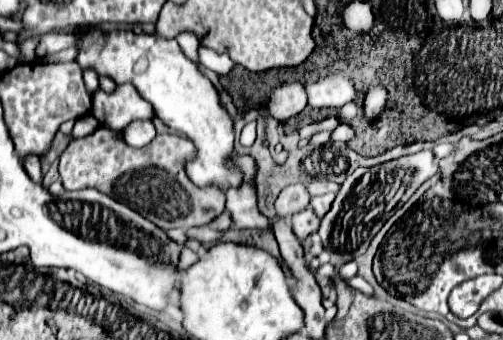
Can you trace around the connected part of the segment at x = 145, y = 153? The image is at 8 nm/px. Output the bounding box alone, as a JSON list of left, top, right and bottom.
[58,127,226,231]

